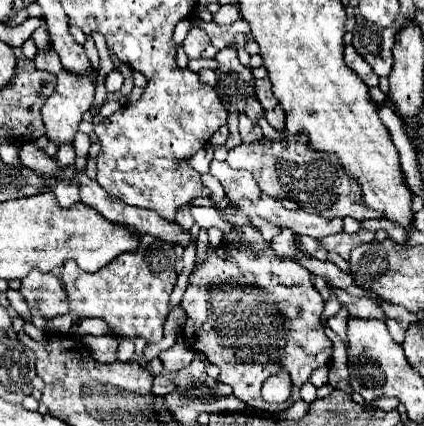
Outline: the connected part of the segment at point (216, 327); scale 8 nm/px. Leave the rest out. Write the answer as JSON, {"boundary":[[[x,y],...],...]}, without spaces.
{"boundary":[[[251,224],[223,232],[221,244],[217,248],[209,246],[207,258],[195,264],[195,270],[189,274],[189,286],[181,300],[187,316],[183,338],[193,350],[199,350],[211,364],[219,366],[219,382],[229,384],[235,398],[247,406],[267,410],[271,404],[261,398],[265,380],[249,374],[251,364],[259,364],[253,358],[283,356],[285,350],[285,370],[293,386],[307,382],[315,368],[331,366],[333,342],[323,334],[319,322],[325,300],[313,286],[309,270],[295,258],[277,256]]]}

